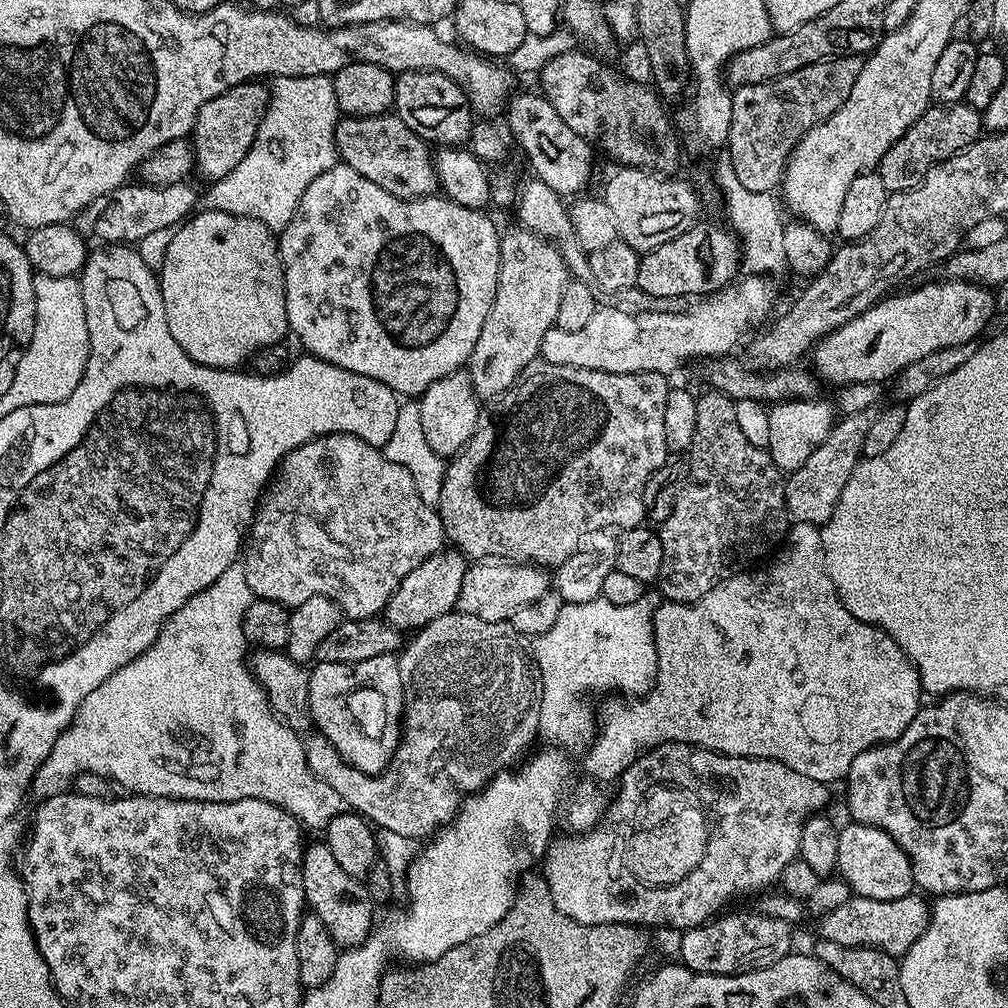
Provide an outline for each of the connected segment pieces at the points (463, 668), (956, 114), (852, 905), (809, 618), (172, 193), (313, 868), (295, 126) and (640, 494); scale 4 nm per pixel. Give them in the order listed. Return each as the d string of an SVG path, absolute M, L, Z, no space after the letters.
M453 610L442 614L442 618L434 618L434 622L419 629L412 638L409 644L407 641L403 645L398 656L404 691L400 745L387 768L379 774L362 772L350 766L321 732L313 730L312 716L308 713L308 672L305 665L297 664L284 650L260 650L255 653L256 657L251 657L250 667L252 675L264 687L273 712L295 732L310 732L303 741L306 762L313 774L342 794L345 805L377 829L423 841L453 823L468 797L475 796L501 772L509 771L533 747L531 744L538 740L540 731L540 694L533 661L520 645L520 633L507 620L482 622L482 618Z
M968 103L929 106L914 122L914 126L910 126L910 130L906 130L906 134L902 134L902 138L898 138L898 142L894 142L894 146L890 146L886 154L882 154L878 169L882 186L886 186L890 194L910 191L922 182L922 178L931 168L936 168L946 162L946 158L966 150L981 135L981 113Z
M920 894L903 896L894 900L871 900L865 896L853 895L851 900L842 902L838 910L830 910L819 921L823 939L838 942L838 946L877 948L886 954L902 958L922 938L930 915L929 901Z
M793 523L779 552L780 557L773 564L765 563L760 566L765 568L757 567L752 571L739 572L737 576L723 580L698 602L693 604L664 602L657 607L654 621L658 654L656 684L649 690L648 695L639 697L635 702L627 702L620 698L605 699L608 701L601 708L601 713L599 712L602 717L602 727L587 753L589 754L588 768L598 779L615 781L628 771L641 753L657 748L660 744L692 744L695 748L721 752L723 756L749 756L759 760L782 762L790 766L790 770L798 770L798 774L806 774L806 778L814 778L814 782L832 786L835 785L835 780L843 781L847 777L850 766L854 758L858 758L858 754L881 744L892 743L902 735L906 726L910 726L910 722L920 713L922 707L920 676L916 673L916 668L908 659L908 655L901 650L898 642L894 642L894 638L890 638L890 634L854 618L854 614L846 610L826 570L820 528L815 524Z
M129 182L124 184L123 187L118 190L111 192L110 194L106 194L102 198L98 198L94 202L90 204L90 206L86 206L83 210L74 218L74 227L77 232L80 233L81 236L85 238L91 238L93 236L94 239L100 240L96 242L103 242L108 246L116 246L123 242L125 245L132 246L139 242L142 238L146 238L146 234L151 234L156 230L166 230L167 228L175 229L177 225L181 222L188 219L189 216L193 215L194 209L197 207L195 204L198 204L198 192L196 196L196 192L191 188L191 183L185 182L182 184L171 184L170 186L162 186L161 188L152 188L149 184L143 182Z
M323 842L309 843L305 847L304 861L300 869L307 907L311 915L322 918L322 922L326 922L326 930L330 930L337 945L341 949L355 948L356 945L367 940L374 927L373 900L368 896L368 889L361 881L350 878L350 874L342 870L334 854L330 854L328 845Z
M278 76L271 81L270 95L268 97L268 109L264 112L262 122L258 126L258 134L254 138L254 142L250 146L250 150L246 154L246 158L242 158L242 162L238 162L238 166L234 166L234 170L230 170L230 174L226 174L226 178L215 181L211 185L212 188L208 193L203 193L202 204L205 209L214 212L225 212L226 214L234 214L235 216L245 216L246 218L258 218L258 222L262 222L274 233L281 233L284 227L290 222L290 218L294 218L294 210L298 206L298 202L302 198L302 194L306 192L306 186L310 186L310 182L314 182L314 178L318 178L318 174L326 174L326 170L330 170L336 163L338 157L336 155L336 126L341 119L342 113L340 107L336 105L336 95L334 94L334 86L331 79L326 76Z
M541 363L540 369L529 371L504 393L497 408L481 411L474 426L474 434L462 451L447 461L442 482L442 498L438 505L445 537L454 543L455 551L463 552L469 561L507 560L513 564L531 564L545 570L555 569L578 550L582 540L590 534L605 530L627 530L645 523L644 487L660 467L669 463L666 446L665 411L669 377L658 372L610 374L574 366L554 366Z

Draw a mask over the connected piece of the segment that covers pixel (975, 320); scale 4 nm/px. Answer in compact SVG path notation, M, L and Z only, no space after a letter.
M937 280L937 284L885 296L824 337L810 352L815 375L825 376L835 386L887 382L910 366L910 362L918 362L918 358L934 354L934 350L973 343L994 313L993 293L965 280Z

